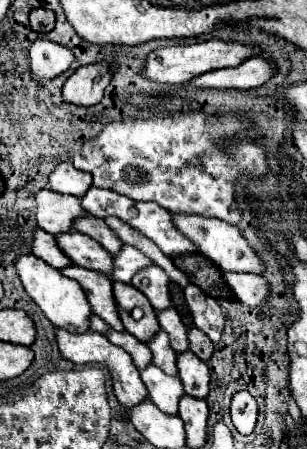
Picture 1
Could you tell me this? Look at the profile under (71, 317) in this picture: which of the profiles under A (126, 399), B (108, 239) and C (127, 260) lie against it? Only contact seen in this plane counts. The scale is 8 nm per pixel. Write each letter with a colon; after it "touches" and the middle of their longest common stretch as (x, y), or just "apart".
A: touches (70, 330)
B: apart
C: apart

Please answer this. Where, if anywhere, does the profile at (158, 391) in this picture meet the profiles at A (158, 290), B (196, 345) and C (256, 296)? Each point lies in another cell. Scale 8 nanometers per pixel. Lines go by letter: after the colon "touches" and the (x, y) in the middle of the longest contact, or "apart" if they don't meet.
A: apart
B: apart
C: apart

